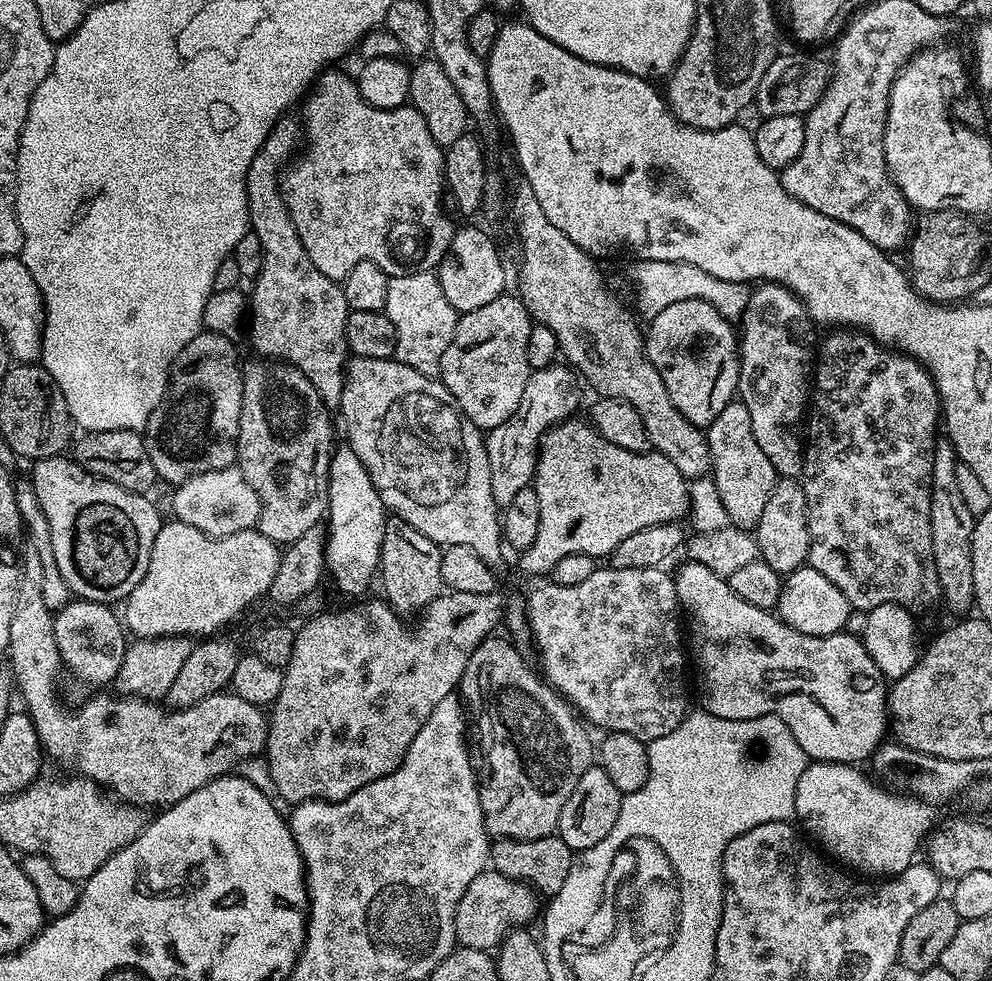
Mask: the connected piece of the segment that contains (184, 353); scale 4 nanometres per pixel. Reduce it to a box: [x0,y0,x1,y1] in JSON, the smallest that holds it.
[142,330,244,486]

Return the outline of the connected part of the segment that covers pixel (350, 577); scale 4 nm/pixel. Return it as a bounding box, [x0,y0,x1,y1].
[325,446,389,597]

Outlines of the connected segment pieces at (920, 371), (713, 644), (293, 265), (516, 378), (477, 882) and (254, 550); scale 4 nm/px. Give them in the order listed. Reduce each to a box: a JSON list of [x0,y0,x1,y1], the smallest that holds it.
[[802,330,942,610],[674,562,890,765],[248,114,350,406],[440,292,534,432],[454,870,538,952],[122,520,282,640]]

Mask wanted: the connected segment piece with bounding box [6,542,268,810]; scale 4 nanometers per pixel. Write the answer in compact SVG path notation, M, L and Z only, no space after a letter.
M28 542L23 545L18 560L20 581L14 598L14 615L10 618L10 642L6 656L7 659L12 659L10 667L19 699L20 696L24 699L23 707L32 717L41 749L47 755L49 752L58 763L73 768L76 771L73 773L92 780L128 804L139 804L148 810L163 810L169 804L176 804L186 798L186 794L194 794L194 790L206 786L211 780L229 775L245 761L259 757L265 751L268 742L268 716L265 709L238 698L228 690L202 698L188 708L165 710L166 712L160 709L159 703L137 696L117 695L116 700L111 700L108 696L92 694L81 712L64 712L60 696L56 693L56 679L62 673L62 665L56 645L56 631L52 629L54 612L42 599L42 558L32 543Z

